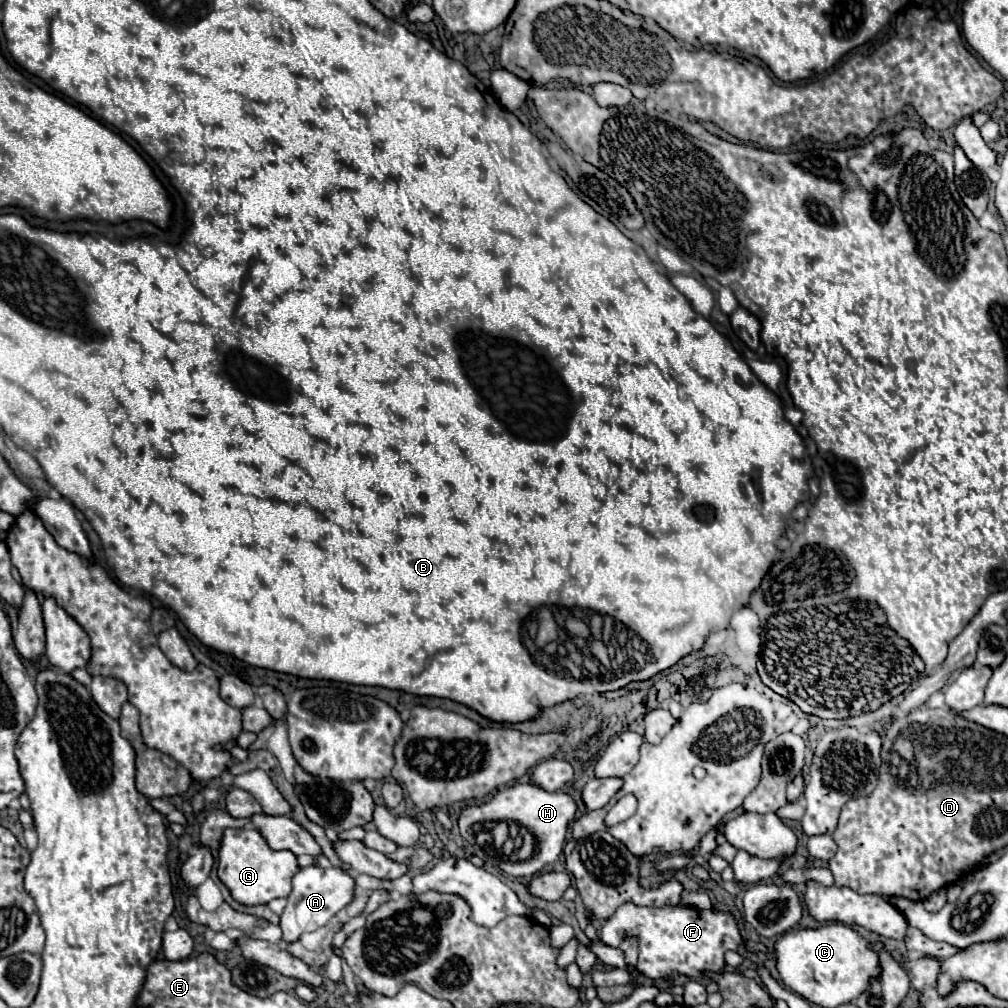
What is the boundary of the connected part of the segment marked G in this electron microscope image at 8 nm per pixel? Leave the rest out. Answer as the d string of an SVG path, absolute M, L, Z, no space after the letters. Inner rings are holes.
M227 829L219 849L219 879L227 885L233 899L243 905L263 905L291 893L291 877L299 871L291 851L273 851L255 829Z

